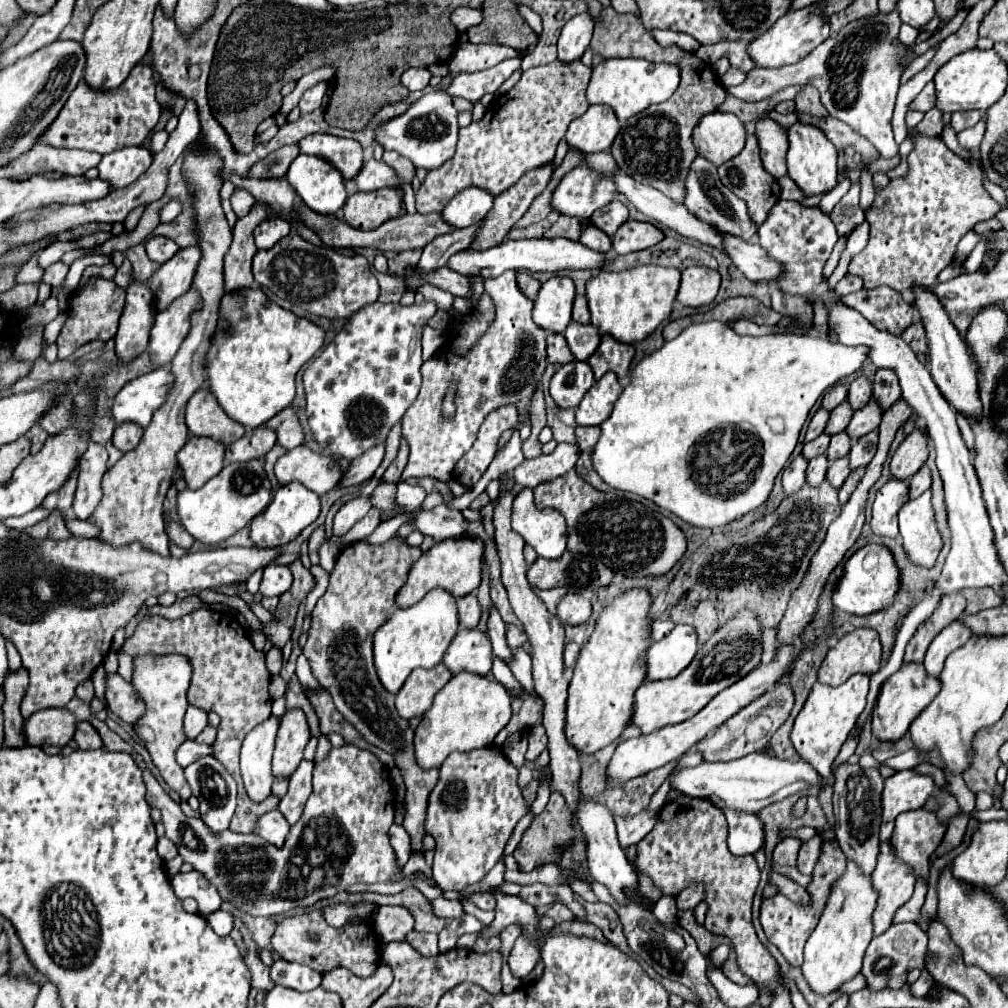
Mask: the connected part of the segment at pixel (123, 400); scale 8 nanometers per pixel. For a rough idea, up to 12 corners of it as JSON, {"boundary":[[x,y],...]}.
{"boundary":[[163,367],[129,381],[111,407],[115,425],[147,427],[173,375]]}

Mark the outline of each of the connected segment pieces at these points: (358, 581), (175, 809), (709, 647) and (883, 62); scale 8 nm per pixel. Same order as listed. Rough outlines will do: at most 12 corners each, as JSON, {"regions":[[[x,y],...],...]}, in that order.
{"regions":[[[405,537],[349,543],[303,647],[337,711],[407,785],[421,849],[439,771],[373,667],[373,633],[411,565]],[[343,745],[315,763],[283,847],[187,817],[139,753],[179,855],[271,917],[401,875],[389,769]],[[739,611],[693,663],[635,691],[643,735],[681,723],[761,661],[759,621]],[[897,11],[853,21],[805,59],[726,90],[813,85],[831,117],[891,159],[905,55]]]}

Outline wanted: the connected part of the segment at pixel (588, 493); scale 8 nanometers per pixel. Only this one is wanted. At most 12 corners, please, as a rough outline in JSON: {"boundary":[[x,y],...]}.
{"boundary":[[577,469],[539,483],[567,549],[627,577],[669,573],[685,533]]}

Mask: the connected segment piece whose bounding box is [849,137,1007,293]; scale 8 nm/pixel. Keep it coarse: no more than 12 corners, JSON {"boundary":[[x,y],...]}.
{"boundary":[[915,139],[909,175],[875,195],[867,289],[929,287],[995,217],[977,157]]}

